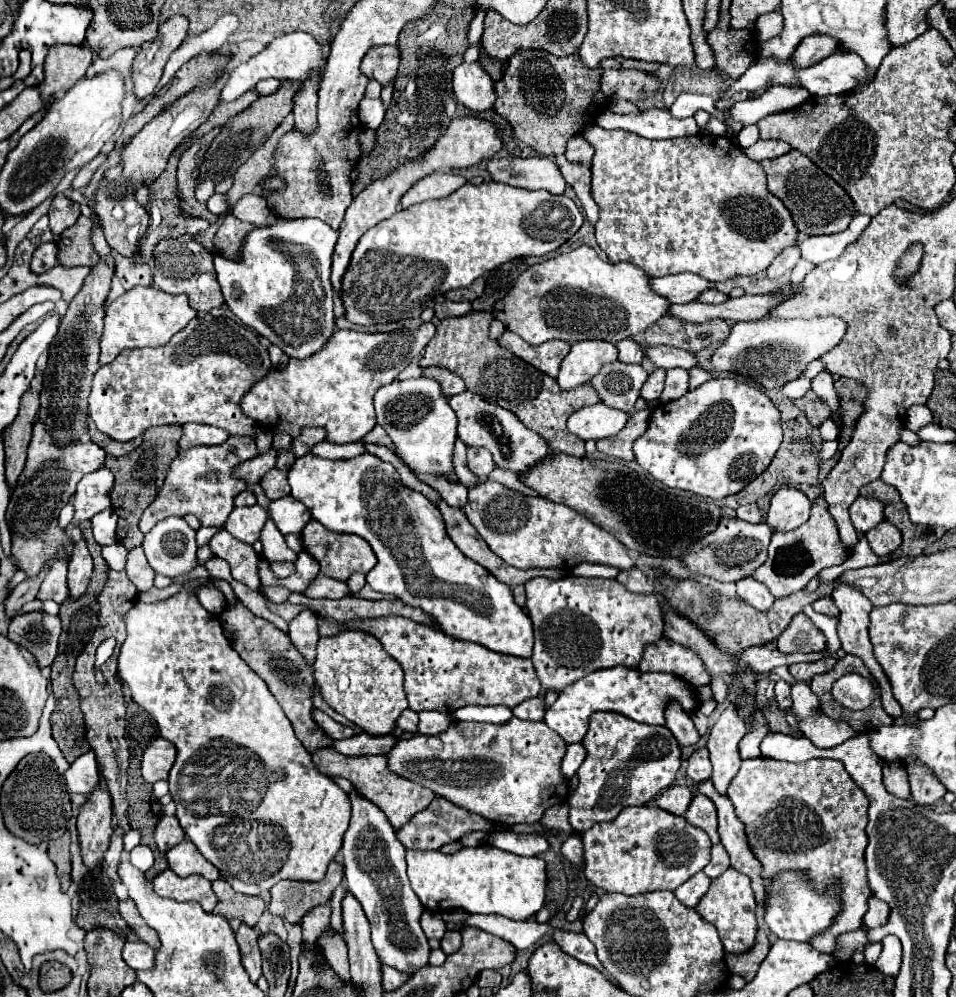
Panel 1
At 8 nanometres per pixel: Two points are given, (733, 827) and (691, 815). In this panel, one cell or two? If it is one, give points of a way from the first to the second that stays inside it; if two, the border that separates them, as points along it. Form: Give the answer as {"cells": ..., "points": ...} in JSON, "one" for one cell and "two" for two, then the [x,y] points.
{"cells":"two","points":[[696,793],[706,795],[715,805],[721,844]]}

